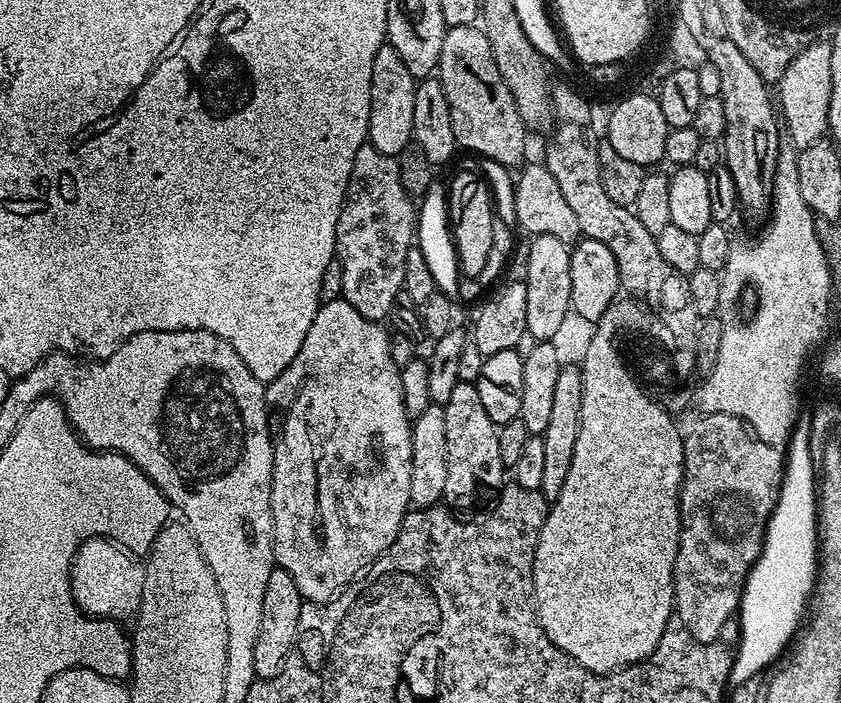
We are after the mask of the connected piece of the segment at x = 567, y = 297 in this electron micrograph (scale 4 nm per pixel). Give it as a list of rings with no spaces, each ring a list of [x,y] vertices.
[[[533,235],[530,241],[532,241],[532,245],[528,248],[528,269],[522,273],[522,279],[524,281],[524,285],[526,286],[526,326],[528,327],[528,331],[531,332],[536,339],[537,344],[555,345],[557,343],[556,340],[560,339],[562,336],[560,327],[563,326],[564,319],[567,318],[568,312],[570,316],[570,309],[572,308],[572,287],[570,286],[570,262],[572,261],[572,253],[569,245],[559,241],[556,237]]]

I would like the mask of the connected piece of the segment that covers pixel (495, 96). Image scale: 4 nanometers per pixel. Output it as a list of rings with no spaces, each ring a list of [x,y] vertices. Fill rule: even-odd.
[[[462,25],[449,27],[442,42],[438,81],[449,102],[450,123],[461,149],[473,148],[480,156],[519,169],[525,163],[529,129],[524,127],[518,106],[498,74],[498,62],[490,50],[483,27]]]

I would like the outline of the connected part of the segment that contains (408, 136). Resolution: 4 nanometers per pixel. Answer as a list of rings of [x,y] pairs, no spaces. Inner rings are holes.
[[[389,42],[378,46],[378,54],[374,54],[374,74],[372,75],[372,105],[370,106],[370,122],[366,126],[367,143],[372,144],[382,154],[399,157],[400,151],[409,143],[413,143],[414,130],[414,98],[418,80],[413,77],[402,55]]]

